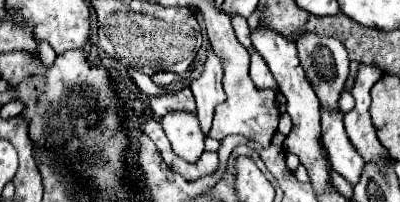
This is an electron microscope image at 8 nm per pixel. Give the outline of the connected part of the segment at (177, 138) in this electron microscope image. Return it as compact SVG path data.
M169 113L161 119L173 151L187 163L197 163L203 153L205 135L199 131L195 113Z

